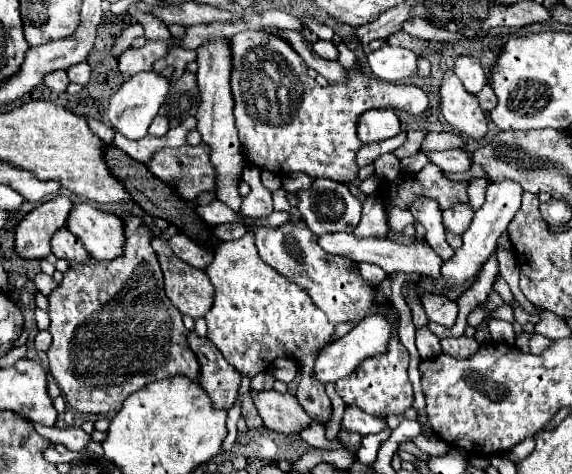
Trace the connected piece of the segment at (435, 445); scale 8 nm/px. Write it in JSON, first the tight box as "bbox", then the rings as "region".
{"bbox":[414,434,450,456],"region":[[[420,434],[418,438],[414,438],[414,444],[416,444],[422,452],[426,452],[426,454],[430,454],[430,456],[442,456],[444,452],[450,450],[450,446],[448,446],[444,440],[440,440],[438,436],[424,438],[424,436]]]}

